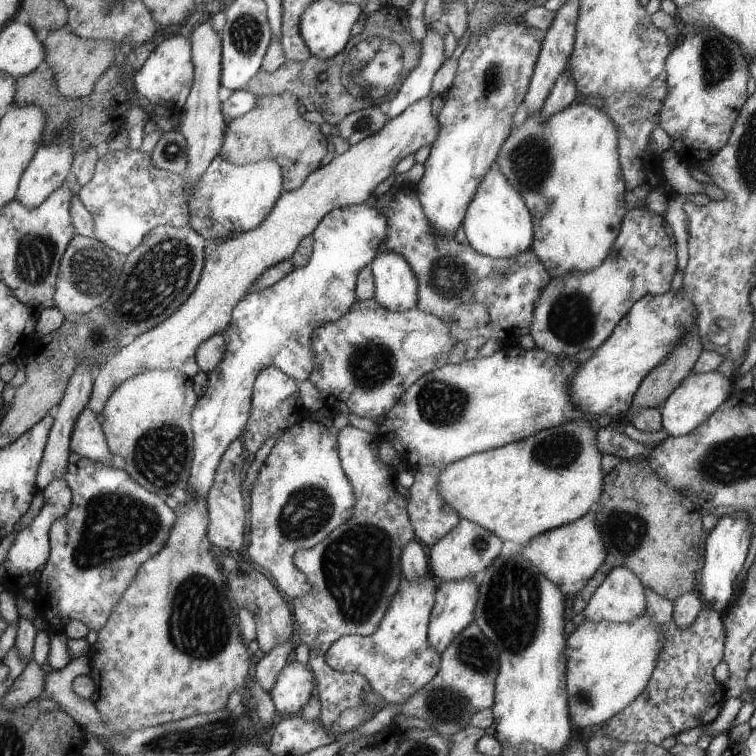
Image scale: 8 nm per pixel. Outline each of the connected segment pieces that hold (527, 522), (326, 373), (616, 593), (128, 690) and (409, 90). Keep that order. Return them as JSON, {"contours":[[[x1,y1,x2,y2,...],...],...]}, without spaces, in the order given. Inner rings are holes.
{"contours":[[[583,416,565,425,544,429,533,437,500,448,474,453,462,460,443,465,438,490,441,497,462,519,493,532,504,544,528,545,534,537,578,520,596,505,605,484,601,469,602,454,597,446,597,431]],[[374,298,357,300,344,317,323,325,315,333,315,370,308,379,319,388,327,408,342,414,383,418,421,377,449,363,449,355,456,344,451,330,436,315,423,313,417,308,401,313,389,311]],[[614,567,594,591,584,613,586,620,625,623,641,617,648,608,645,584,628,567]],[[187,494,187,500,183,504,183,508,177,512,177,522,173,526,169,542,160,553,149,558,144,565,141,566,135,580,125,590,120,597,119,603,112,612,108,620,108,624,98,631,96,642,91,646,90,655,92,670,88,673,95,680,95,692,89,698,94,706,98,709,101,721,108,727,112,735,120,735,121,733,131,733,144,727,157,727,169,723,170,721,179,721,186,717,197,714,207,715,217,710,226,708,228,696,234,690,240,690,246,686,246,682,250,680,250,653,242,634,240,634,240,626,236,622,236,614,234,614,234,606,230,596,226,596,226,576,218,564,218,558,212,554,212,544,209,541,209,511,208,503,199,497,193,498,193,495]],[[427,29,421,43,418,65,410,71,396,97,384,105,391,119,402,114,414,102,432,92,432,80,436,72,442,68,442,64,446,62,444,38,436,30]]]}

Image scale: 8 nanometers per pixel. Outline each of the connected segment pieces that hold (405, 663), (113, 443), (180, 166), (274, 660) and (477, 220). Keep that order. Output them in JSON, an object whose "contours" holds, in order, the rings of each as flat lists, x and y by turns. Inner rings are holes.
{"contours":[[[428,574,418,583,404,584,399,589,390,603,389,610,381,622,381,626,372,636,341,636,338,642,333,642,332,646,326,651,326,663,335,671,341,673,360,673,369,682,370,690,377,692,386,700,385,705,391,702,404,702,410,696,416,694,420,689,424,689,440,670,441,654,428,644,427,632,431,610,435,603,435,590,438,580,432,574]],[[176,369,151,370,137,374,118,386,100,415,109,451,114,456,125,458,126,470,130,476,146,487,146,490,162,498,174,494,176,490,186,490,189,483,195,447,191,416,199,398,194,390,193,379,189,375]],[[180,130,167,131,151,152,151,161,159,169,183,175,189,161,186,152,187,140]],[[278,643,276,648,273,648,264,658,256,664,255,671,258,684,269,694,273,684,276,684,276,679,280,671,288,664,288,656,292,650,292,643]],[[494,166,486,173,477,194,471,201,464,221,467,242,480,254,495,259,518,257,530,249,535,240,533,214,498,166]]]}

